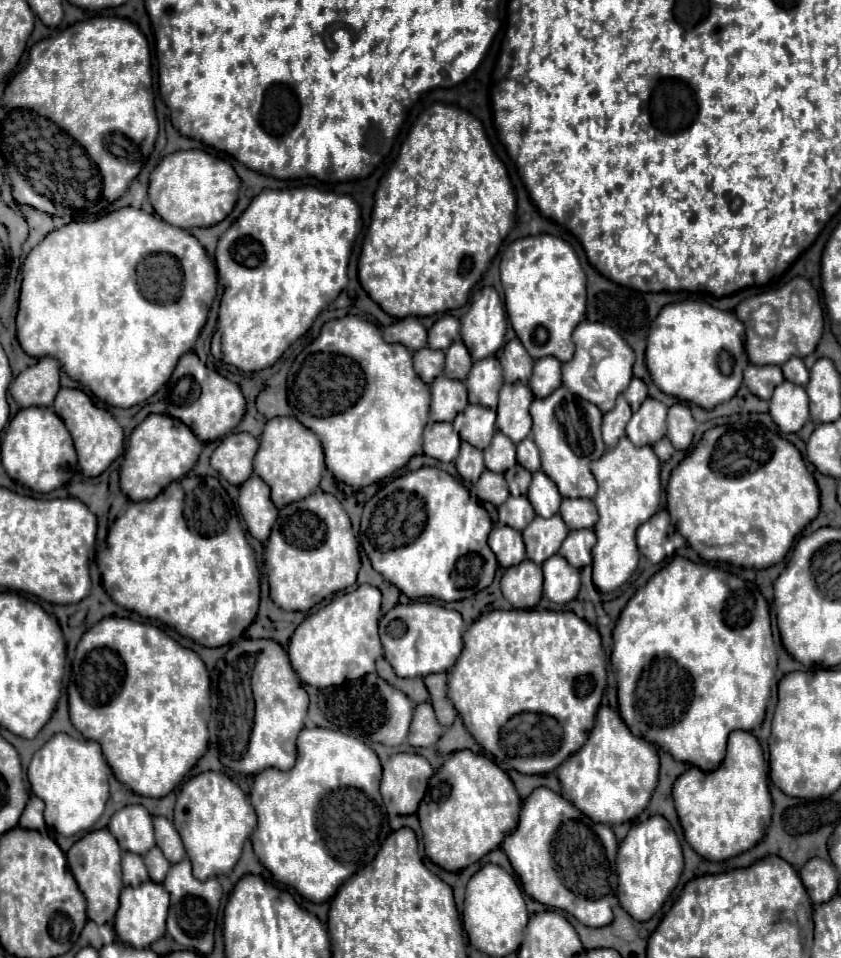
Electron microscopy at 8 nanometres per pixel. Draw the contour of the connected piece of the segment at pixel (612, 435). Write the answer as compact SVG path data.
M623 396L617 398L617 404L611 412L603 414L601 430L603 430L603 442L609 450L613 450L619 438L625 436L625 424L629 422L629 418L631 418L631 408Z

